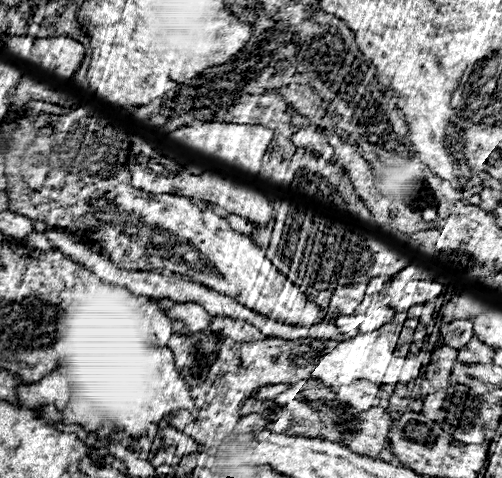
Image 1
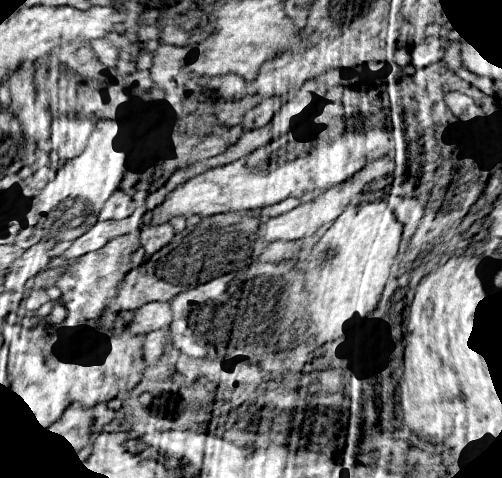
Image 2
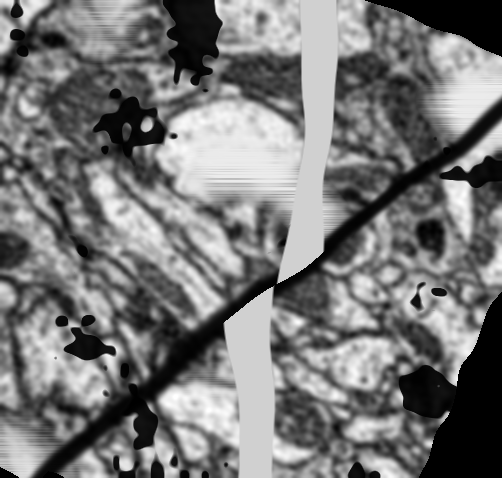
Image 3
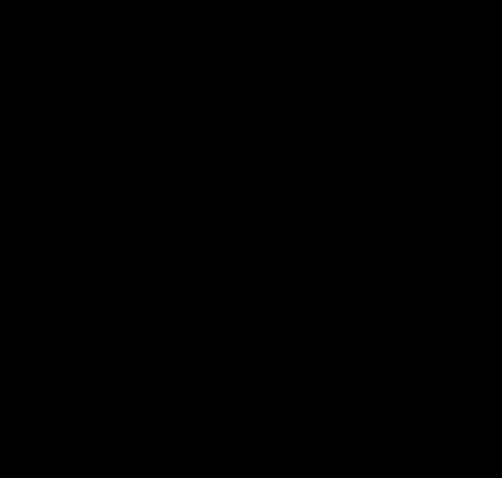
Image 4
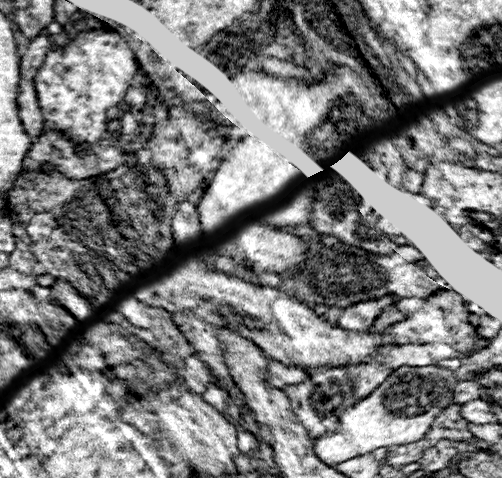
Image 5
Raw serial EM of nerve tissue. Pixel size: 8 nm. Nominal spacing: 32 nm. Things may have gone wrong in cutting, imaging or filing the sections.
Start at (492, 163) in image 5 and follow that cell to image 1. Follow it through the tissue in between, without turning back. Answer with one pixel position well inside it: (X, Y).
(492, 198)

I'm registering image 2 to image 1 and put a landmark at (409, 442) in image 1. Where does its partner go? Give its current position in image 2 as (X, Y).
(4, 133)

